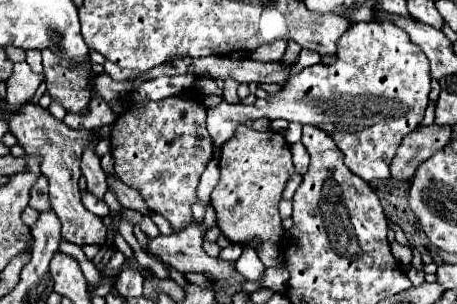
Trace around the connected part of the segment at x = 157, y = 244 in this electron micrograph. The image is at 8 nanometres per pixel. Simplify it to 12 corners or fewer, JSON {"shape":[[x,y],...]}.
{"shape":[[207,206],[203,226],[149,238],[147,252],[179,272],[229,278],[233,266],[201,250],[215,225]]}

